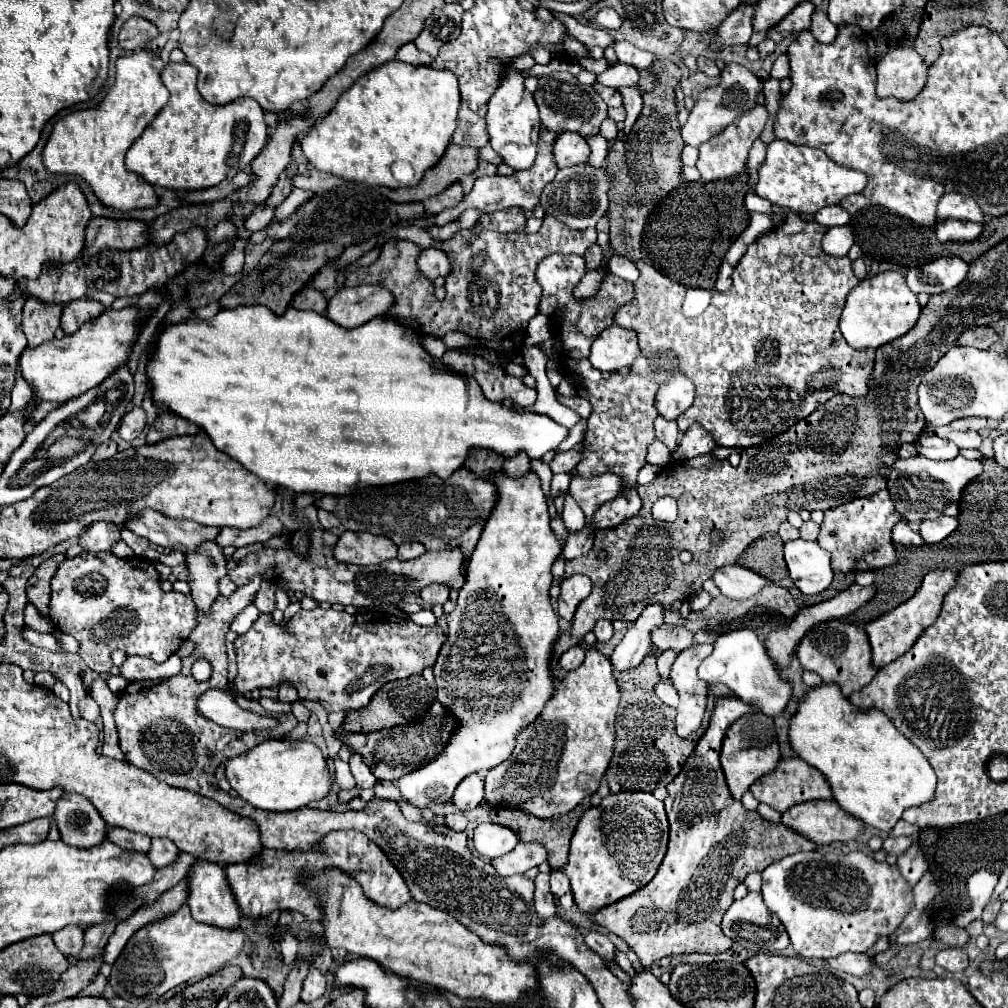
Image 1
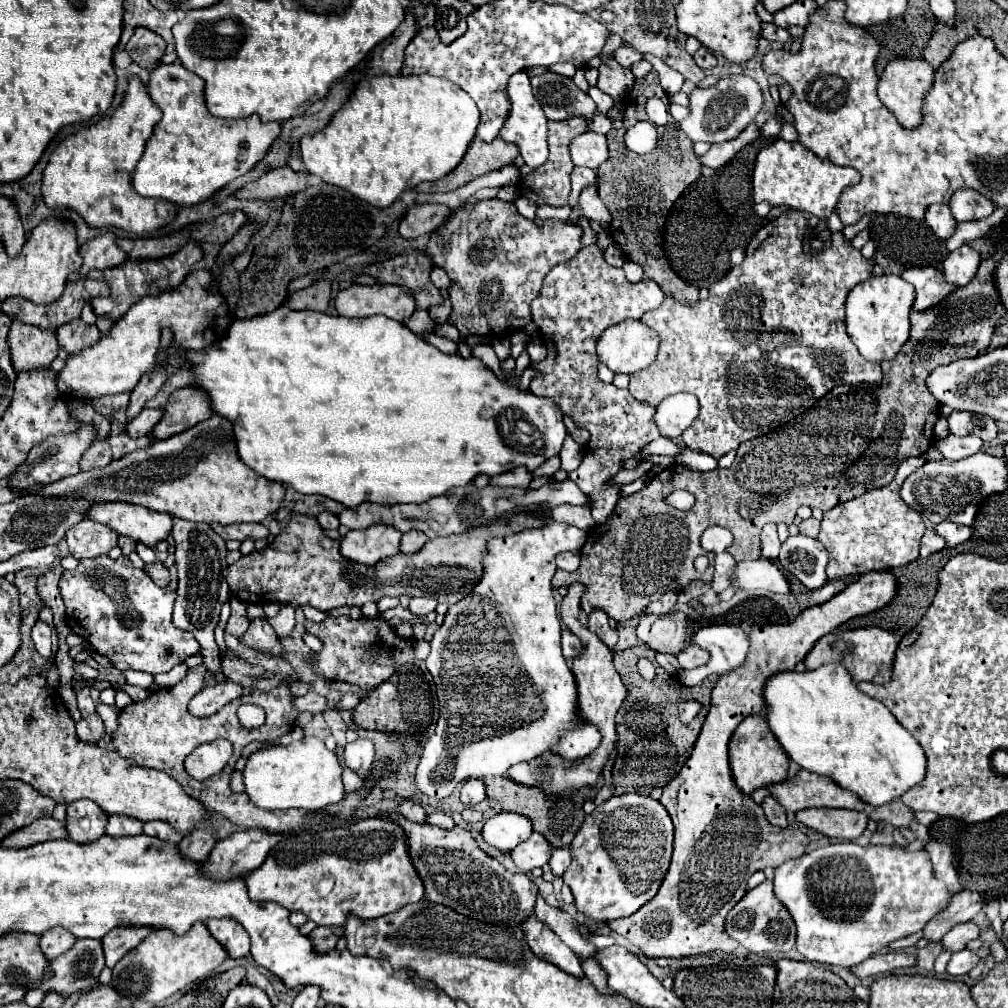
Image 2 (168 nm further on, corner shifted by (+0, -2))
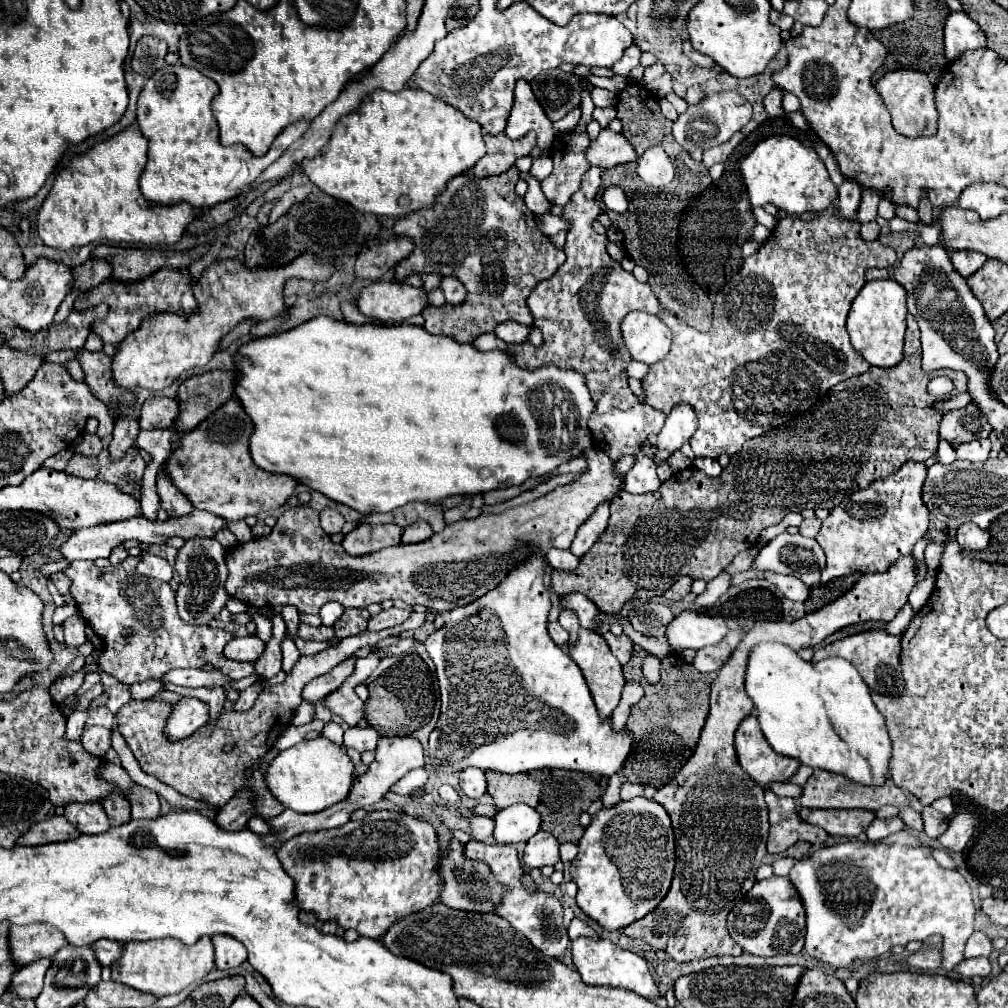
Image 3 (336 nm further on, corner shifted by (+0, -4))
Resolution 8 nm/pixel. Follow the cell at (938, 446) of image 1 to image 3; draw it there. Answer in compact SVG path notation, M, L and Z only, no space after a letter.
M974 439L970 443L962 443L960 447L956 447L958 459L968 459L972 463L980 463L988 459L990 453L990 439Z

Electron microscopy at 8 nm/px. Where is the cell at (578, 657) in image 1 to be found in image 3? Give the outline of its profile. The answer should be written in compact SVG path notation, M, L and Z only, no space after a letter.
M558 621L548 623L548 633L556 641L556 645L566 645L568 643L568 631Z

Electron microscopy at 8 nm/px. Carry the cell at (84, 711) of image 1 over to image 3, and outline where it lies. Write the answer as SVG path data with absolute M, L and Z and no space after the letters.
M88 727L84 733L82 733L82 745L84 749L94 755L94 757L104 757L106 751L110 749L110 729L104 729L104 727Z

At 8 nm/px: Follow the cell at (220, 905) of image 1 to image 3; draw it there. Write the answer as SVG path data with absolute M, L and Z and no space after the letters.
M216 935L214 943L214 963L218 969L234 969L246 961L246 951L242 943L236 939L228 939L228 935Z

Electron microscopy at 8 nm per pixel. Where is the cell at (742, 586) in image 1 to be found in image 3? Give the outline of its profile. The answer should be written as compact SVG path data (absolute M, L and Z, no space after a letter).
M766 571L766 579L770 583L774 583L778 589L782 589L782 593L792 599L792 601L798 601L798 603L804 603L808 597L810 597L810 589L808 585L804 585L800 579L792 577L792 575L778 575L778 573L768 573Z

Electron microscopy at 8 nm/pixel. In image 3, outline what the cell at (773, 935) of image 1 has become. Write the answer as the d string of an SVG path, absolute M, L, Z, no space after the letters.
M770 877L756 881L748 895L728 915L730 937L748 953L760 957L774 957L780 953L800 953L806 935L806 913L798 891L792 887L790 877Z

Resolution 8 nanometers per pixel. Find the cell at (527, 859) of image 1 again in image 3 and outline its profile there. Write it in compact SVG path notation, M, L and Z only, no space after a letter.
M538 831L524 849L524 865L530 869L540 869L544 865L556 865L560 861L560 843L548 831Z

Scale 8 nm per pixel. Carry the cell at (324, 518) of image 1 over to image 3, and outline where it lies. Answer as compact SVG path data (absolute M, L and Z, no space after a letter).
M324 509L324 511L320 513L320 523L322 523L322 529L324 529L328 535L334 535L334 533L340 533L340 531L342 531L344 517L342 517L336 509Z

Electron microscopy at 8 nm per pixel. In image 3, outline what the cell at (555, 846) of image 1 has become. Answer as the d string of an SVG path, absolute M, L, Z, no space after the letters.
M540 769L540 771L520 773L520 775L504 775L498 771L486 771L488 793L492 795L494 805L498 809L504 809L514 803L528 803L536 807L542 815L542 829L556 835L560 843L580 841L584 827L578 823L578 817L590 807L592 801L596 801L604 793L606 781L602 779L604 777L584 775L580 771L578 773L562 771L562 769Z

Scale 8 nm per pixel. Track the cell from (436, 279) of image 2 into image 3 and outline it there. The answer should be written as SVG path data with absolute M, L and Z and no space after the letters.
M444 277L442 283L440 283L440 287L444 291L446 303L450 303L450 305L464 303L464 299L466 299L466 287L456 277Z

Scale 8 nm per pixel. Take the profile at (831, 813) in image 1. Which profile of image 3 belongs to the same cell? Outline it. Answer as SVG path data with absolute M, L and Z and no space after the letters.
M800 809L800 817L830 835L858 837L874 821L876 813L866 809Z

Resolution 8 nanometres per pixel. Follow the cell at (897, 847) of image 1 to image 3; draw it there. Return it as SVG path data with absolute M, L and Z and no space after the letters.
M904 807L904 809L900 809L900 817L902 817L902 821L906 823L908 829L912 829L916 833L922 833L924 827L922 827L922 817L920 817L918 811L914 811L912 807Z

